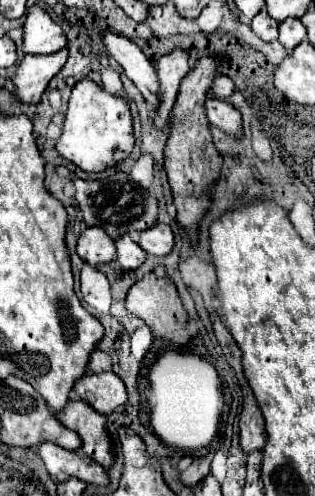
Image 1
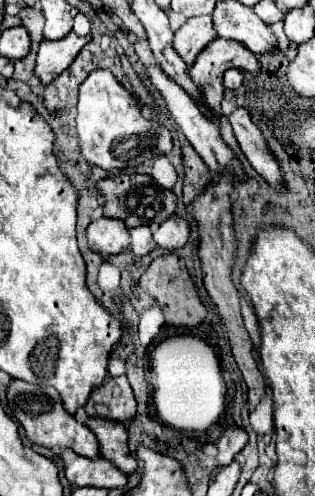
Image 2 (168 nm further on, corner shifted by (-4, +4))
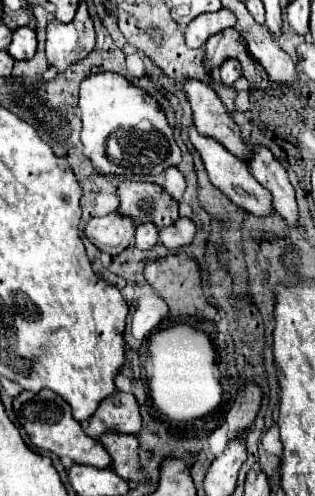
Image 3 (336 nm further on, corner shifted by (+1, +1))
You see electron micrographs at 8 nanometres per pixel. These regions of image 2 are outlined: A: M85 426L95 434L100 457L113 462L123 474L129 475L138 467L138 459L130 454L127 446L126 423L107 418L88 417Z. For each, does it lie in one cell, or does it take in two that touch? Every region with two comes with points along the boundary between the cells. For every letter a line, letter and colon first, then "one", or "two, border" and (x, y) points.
A: one

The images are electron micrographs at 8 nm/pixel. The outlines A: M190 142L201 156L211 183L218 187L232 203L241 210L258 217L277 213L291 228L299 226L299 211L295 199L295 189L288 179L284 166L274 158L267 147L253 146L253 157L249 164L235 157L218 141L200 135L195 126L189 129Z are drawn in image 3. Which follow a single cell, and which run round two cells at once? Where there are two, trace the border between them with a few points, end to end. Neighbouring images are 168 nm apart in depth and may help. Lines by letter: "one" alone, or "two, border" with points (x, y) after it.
A: two, border (249, 164), (249, 172), (271, 195), (275, 211)

